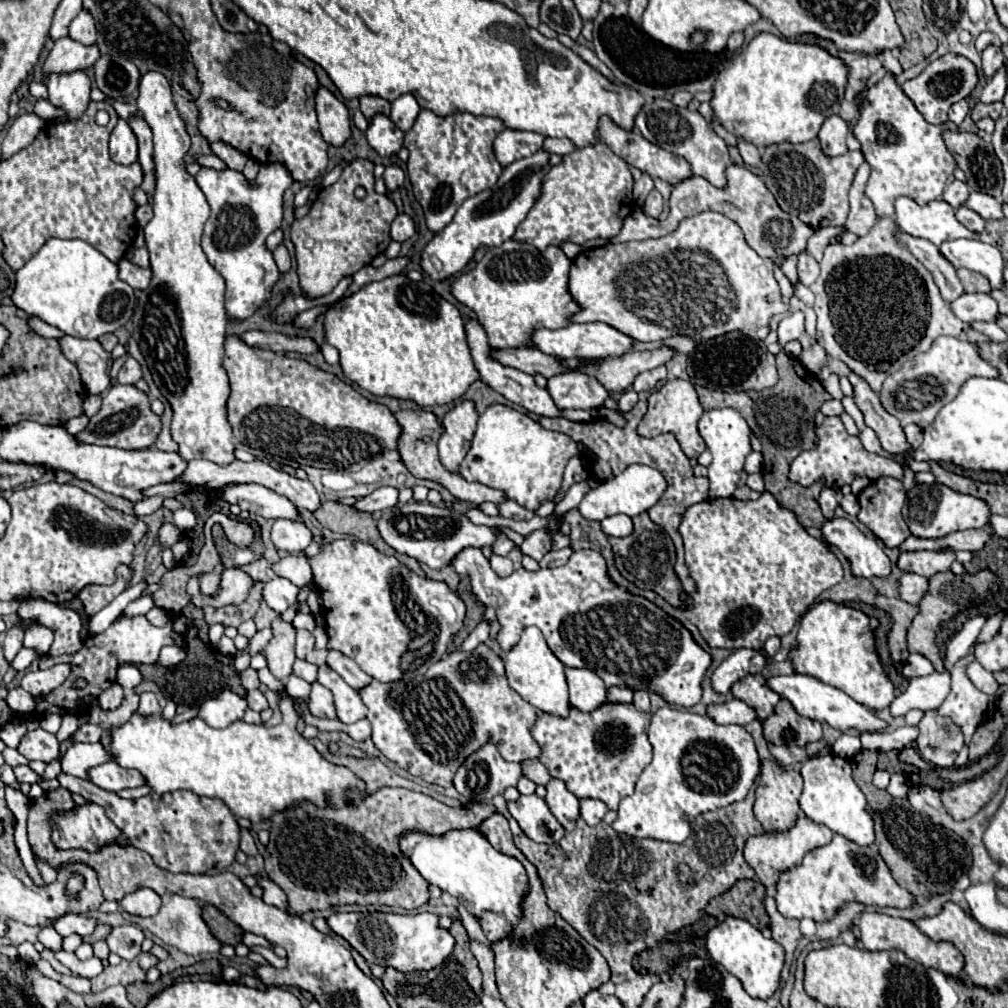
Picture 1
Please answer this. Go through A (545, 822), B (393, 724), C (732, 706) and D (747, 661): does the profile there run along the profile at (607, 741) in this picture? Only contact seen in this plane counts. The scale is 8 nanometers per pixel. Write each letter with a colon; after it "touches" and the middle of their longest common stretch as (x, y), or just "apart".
A: apart
B: touches (533, 737)
C: apart
D: apart

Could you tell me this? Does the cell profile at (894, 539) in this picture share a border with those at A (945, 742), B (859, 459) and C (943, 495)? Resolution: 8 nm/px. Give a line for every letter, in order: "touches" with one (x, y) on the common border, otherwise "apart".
A: apart
B: touches (887, 476)
C: touches (903, 515)

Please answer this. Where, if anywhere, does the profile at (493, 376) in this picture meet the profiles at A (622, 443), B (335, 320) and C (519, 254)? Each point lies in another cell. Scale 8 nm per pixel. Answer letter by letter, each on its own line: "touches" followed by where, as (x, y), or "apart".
A: touches (551, 417)
B: touches (470, 352)
C: touches (485, 332)

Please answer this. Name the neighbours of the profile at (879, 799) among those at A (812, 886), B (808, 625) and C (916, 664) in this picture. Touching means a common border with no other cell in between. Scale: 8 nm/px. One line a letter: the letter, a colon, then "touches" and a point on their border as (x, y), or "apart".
A: touches (891, 873)
B: apart
C: apart

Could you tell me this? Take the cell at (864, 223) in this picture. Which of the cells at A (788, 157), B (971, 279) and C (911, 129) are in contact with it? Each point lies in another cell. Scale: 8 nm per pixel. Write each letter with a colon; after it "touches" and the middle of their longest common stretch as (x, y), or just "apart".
A: touches (848, 194)
B: apart
C: touches (865, 193)

